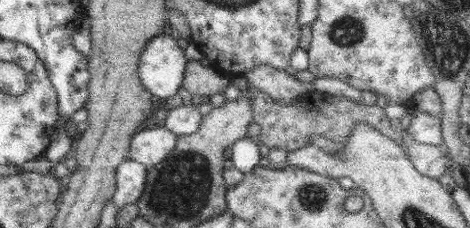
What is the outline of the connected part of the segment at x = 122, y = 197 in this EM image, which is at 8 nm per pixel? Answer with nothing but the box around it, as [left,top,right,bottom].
[113,160,148,209]

